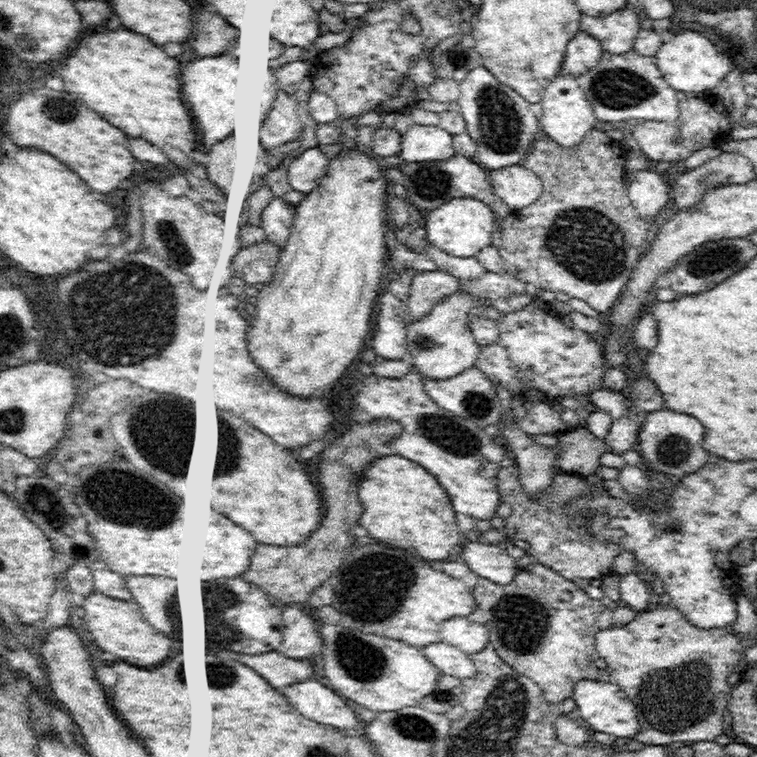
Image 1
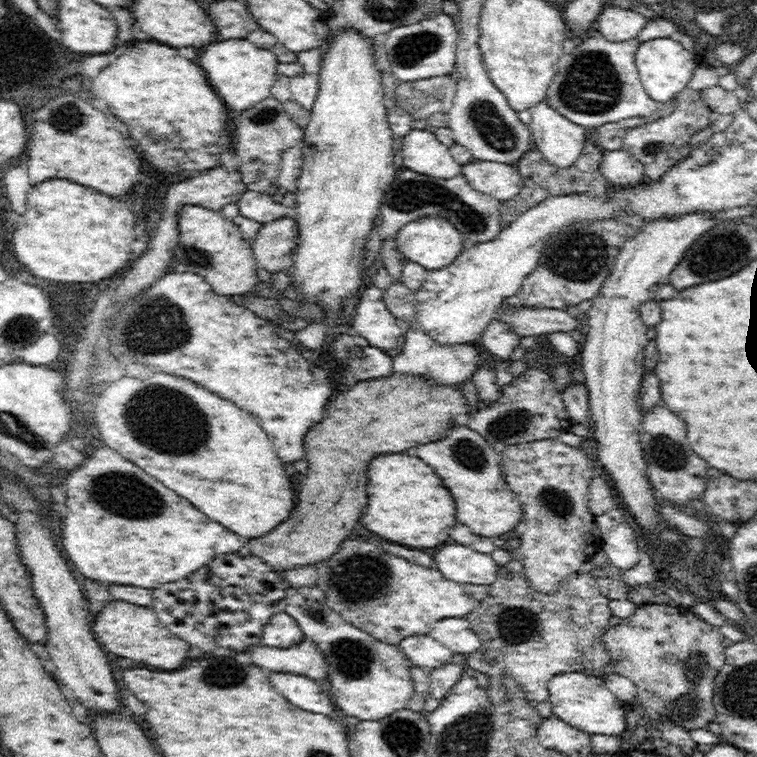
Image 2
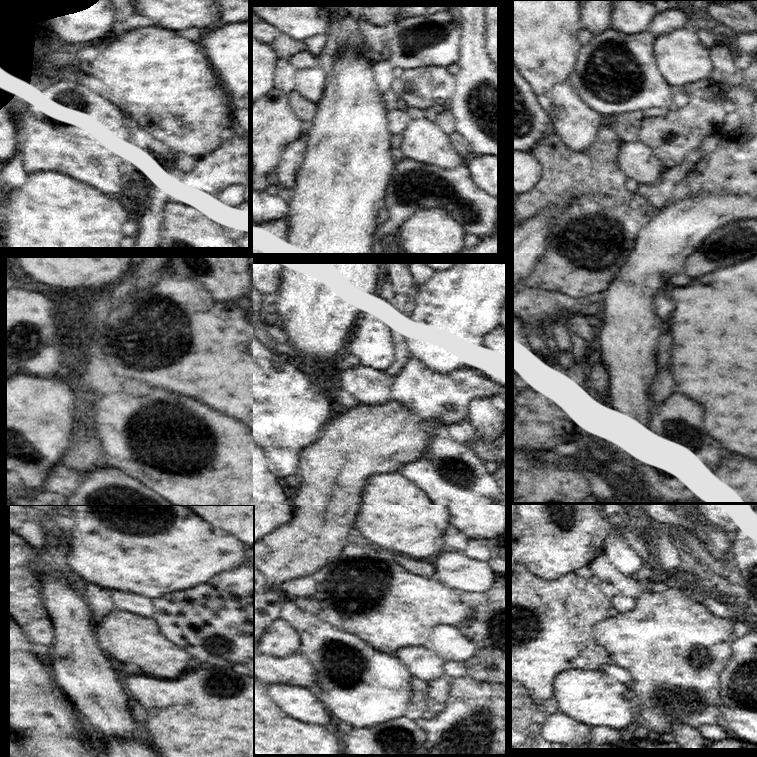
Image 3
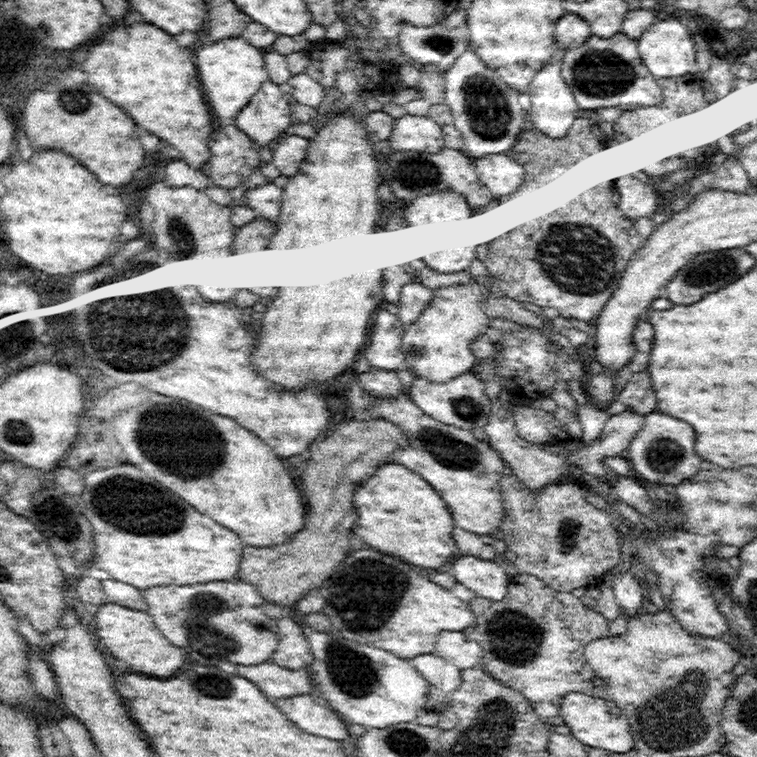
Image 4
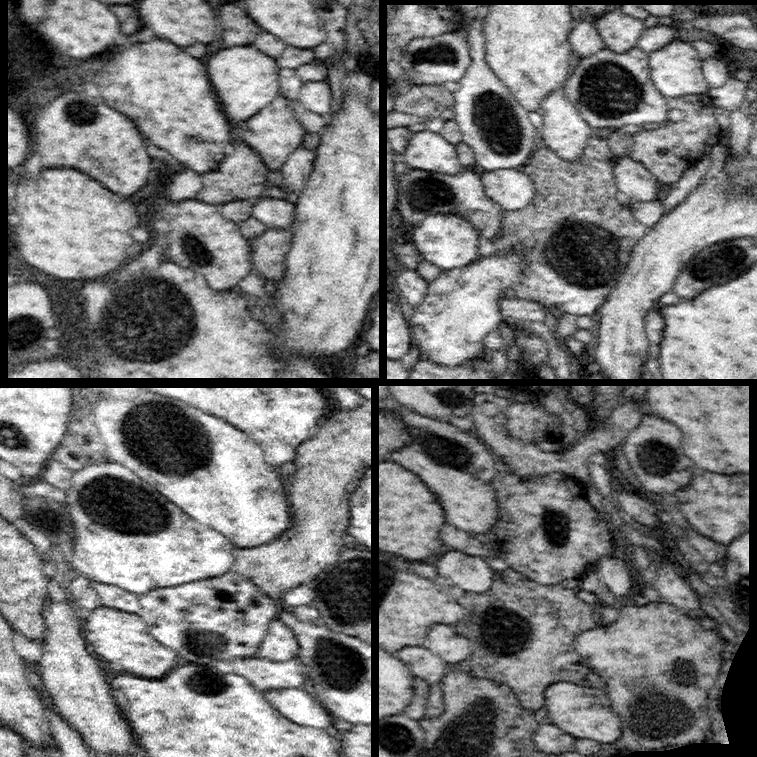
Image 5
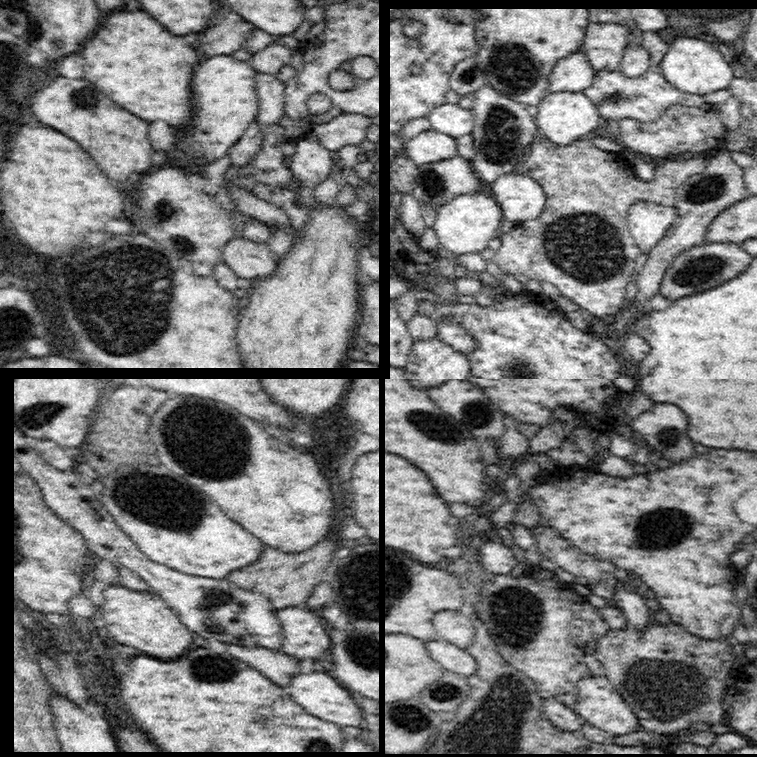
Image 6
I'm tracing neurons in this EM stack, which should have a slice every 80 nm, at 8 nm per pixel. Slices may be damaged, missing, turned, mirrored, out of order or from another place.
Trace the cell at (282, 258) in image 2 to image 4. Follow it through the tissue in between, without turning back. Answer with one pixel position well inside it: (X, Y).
(251, 242)

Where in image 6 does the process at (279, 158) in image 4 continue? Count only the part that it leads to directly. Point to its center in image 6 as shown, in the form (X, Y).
(311, 165)

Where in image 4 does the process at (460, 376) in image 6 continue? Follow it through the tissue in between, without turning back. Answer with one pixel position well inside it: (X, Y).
(438, 347)

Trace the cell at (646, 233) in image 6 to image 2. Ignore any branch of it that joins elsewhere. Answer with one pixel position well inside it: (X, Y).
(622, 169)

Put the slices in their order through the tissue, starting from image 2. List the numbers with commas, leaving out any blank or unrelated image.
2, 3, 5, 4, 1, 6

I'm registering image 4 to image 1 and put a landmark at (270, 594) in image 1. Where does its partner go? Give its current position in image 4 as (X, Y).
(262, 603)

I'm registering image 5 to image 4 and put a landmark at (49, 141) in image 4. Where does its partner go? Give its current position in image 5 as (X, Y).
(59, 149)

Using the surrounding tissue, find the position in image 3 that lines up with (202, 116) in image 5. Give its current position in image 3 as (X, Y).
(198, 99)

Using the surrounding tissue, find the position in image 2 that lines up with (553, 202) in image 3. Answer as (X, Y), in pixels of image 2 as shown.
(537, 213)

